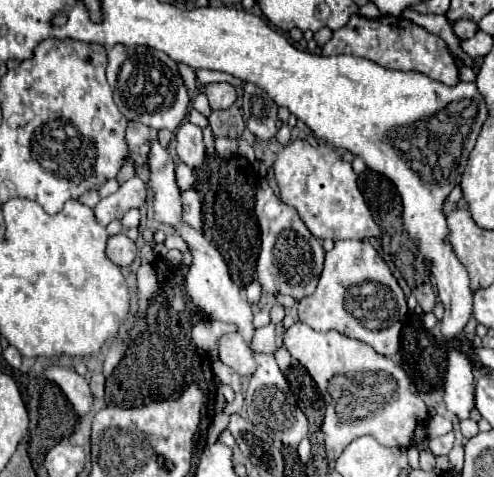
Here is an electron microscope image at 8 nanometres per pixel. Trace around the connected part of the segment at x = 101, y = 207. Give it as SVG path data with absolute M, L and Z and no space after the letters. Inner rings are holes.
M132 177L130 181L122 183L114 195L104 197L94 207L94 213L102 225L108 225L114 219L122 219L122 215L128 209L140 207L144 201L146 201L146 183L140 181L138 177Z

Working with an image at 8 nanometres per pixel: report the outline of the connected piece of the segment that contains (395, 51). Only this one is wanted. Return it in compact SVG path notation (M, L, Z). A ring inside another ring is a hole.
M352 15L350 21L342 29L336 29L332 39L322 47L322 55L326 57L342 53L370 59L380 67L390 67L392 71L418 71L450 87L458 83L458 65L444 39L428 33L404 17L382 15L382 19L366 19L362 15Z

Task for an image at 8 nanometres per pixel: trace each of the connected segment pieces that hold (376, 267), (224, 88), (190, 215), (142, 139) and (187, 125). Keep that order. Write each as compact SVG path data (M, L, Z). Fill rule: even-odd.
M336 241L334 249L326 253L324 269L322 269L316 291L298 303L298 319L302 323L306 323L308 327L312 327L316 331L336 329L346 337L352 337L352 339L358 339L358 341L370 345L376 353L380 353L384 357L394 355L398 351L400 329L402 329L406 311L408 311L406 297L404 297L398 281L394 279L388 265L384 263L384 259L378 255L378 251L368 241Z
M210 83L210 85L206 85L206 97L210 101L212 111L228 109L236 103L236 91L228 83Z
M188 189L182 193L182 205L184 205L184 221L194 227L196 231L202 231L202 201L200 195L194 189Z
M128 123L126 129L126 141L128 141L128 149L130 149L130 159L134 163L146 163L146 155L150 149L150 141L158 135L158 131L142 125L142 123Z
M184 121L176 133L178 141L178 157L188 165L188 167L200 167L202 159L206 155L204 141L202 141L202 129L190 121Z

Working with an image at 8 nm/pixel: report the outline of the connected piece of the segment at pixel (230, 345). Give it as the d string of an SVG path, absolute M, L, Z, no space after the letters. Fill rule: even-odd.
M228 333L220 339L220 359L240 377L250 377L256 371L254 353L238 333Z

